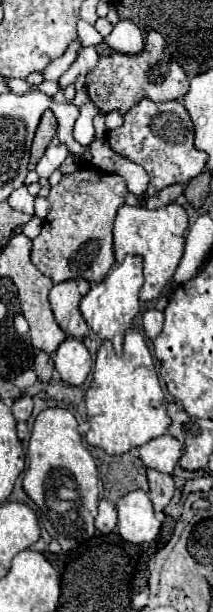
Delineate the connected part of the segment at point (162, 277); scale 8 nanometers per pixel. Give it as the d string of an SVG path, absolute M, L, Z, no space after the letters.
M171 203L163 209L147 209L147 207L131 207L121 205L115 217L113 225L113 251L115 251L115 265L125 259L125 255L139 255L143 257L143 275L145 283L139 291L141 301L153 301L161 295L161 291L167 287L169 279L173 277L185 245L185 229L189 227L187 213L177 203Z

